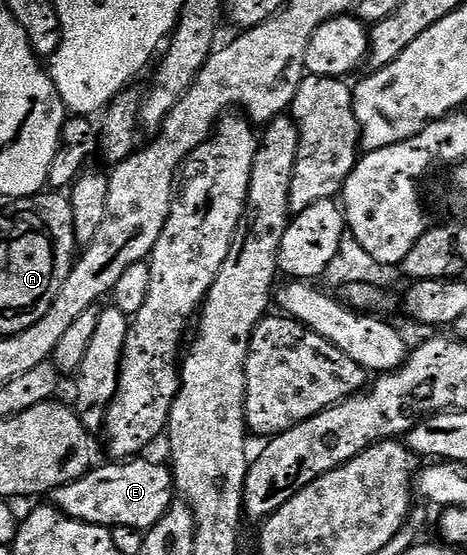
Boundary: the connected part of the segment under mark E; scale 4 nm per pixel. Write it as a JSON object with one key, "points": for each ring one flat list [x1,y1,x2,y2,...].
{"points":[[131,458,128,464,107,464,104,468,92,467,80,480,69,482,65,486,55,488,49,493,49,500,54,507,75,520,86,524,100,524,102,528,137,528,146,530,152,528,176,503,175,478,166,463,154,464,151,460,139,460,143,458]]}

